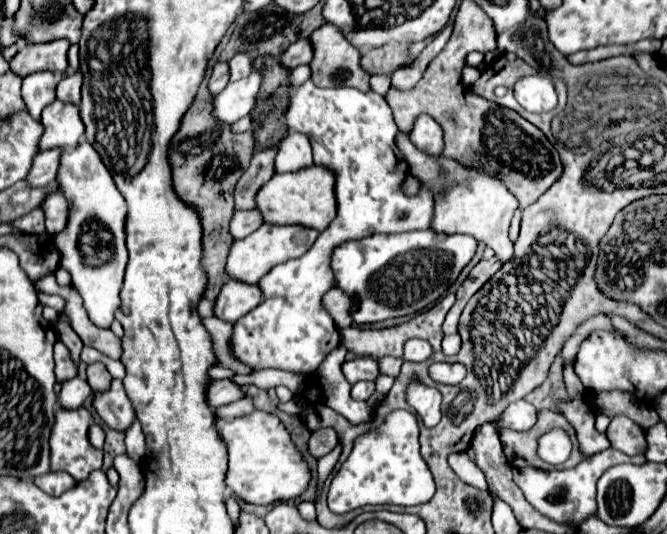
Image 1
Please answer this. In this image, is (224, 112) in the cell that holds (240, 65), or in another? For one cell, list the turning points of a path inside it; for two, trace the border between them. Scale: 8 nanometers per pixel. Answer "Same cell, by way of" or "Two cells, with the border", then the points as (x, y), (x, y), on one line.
Two cells, with the border (230, 82), (236, 82), (237, 80), (247, 78), (247, 76), (249, 76), (249, 74), (251, 74), (251, 72), (254, 69)

